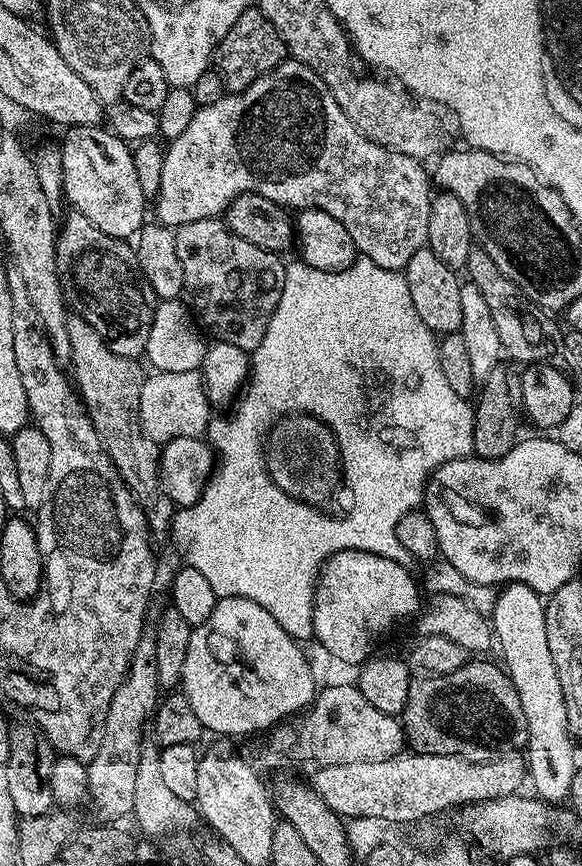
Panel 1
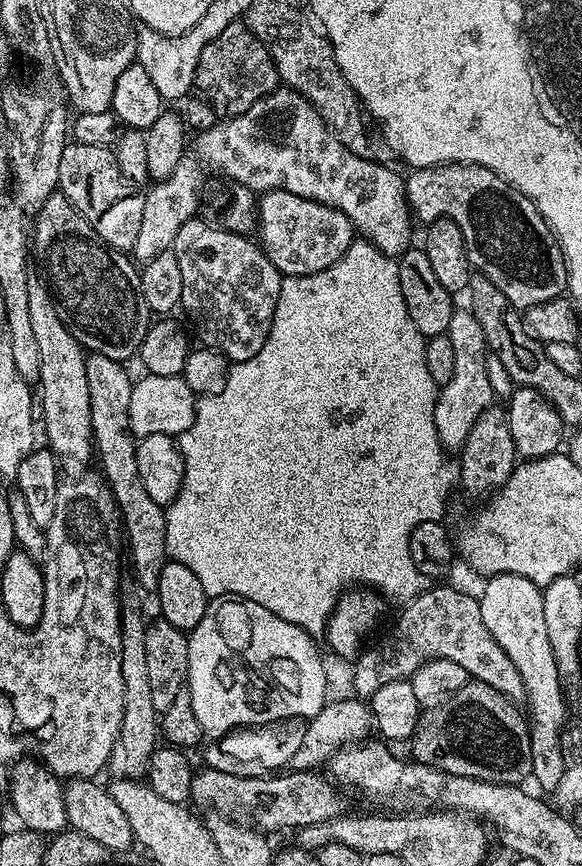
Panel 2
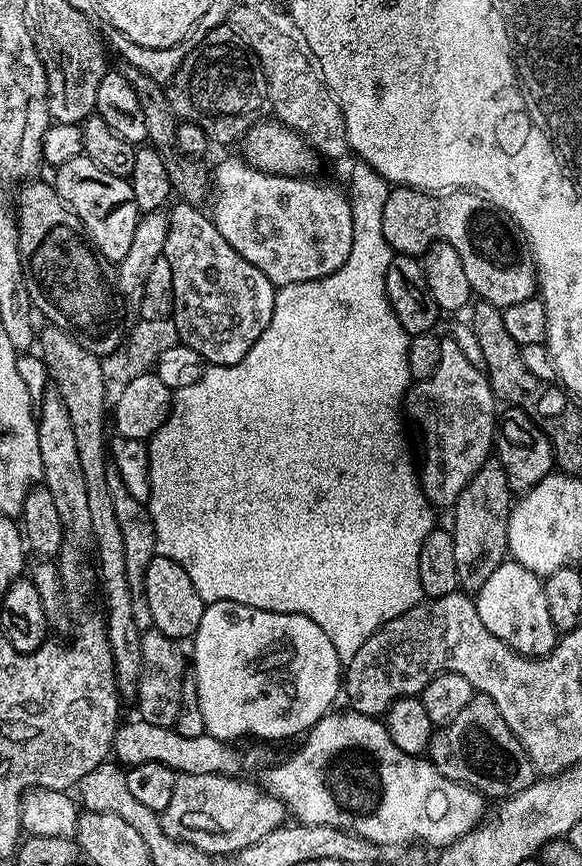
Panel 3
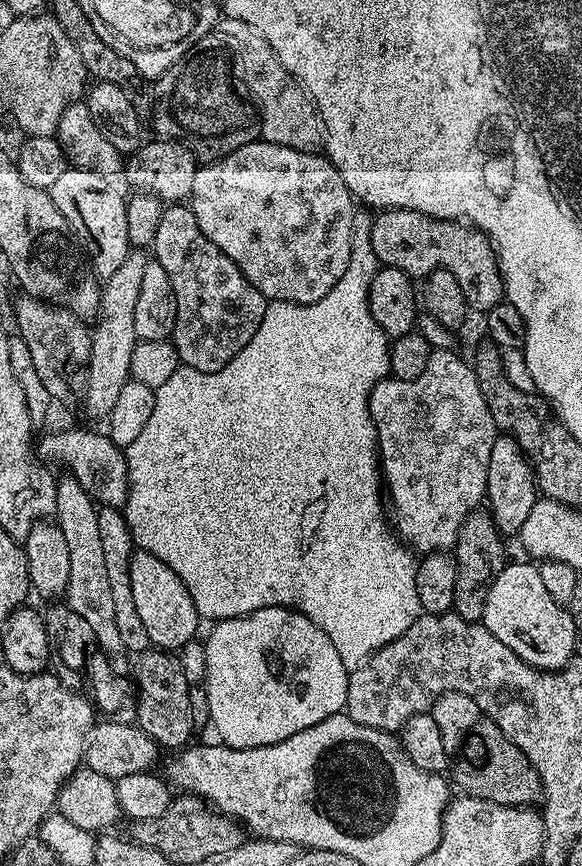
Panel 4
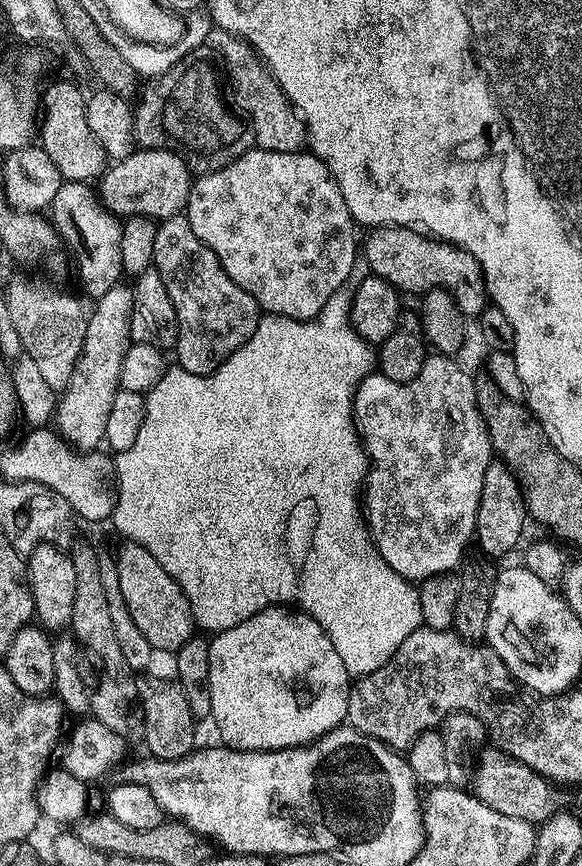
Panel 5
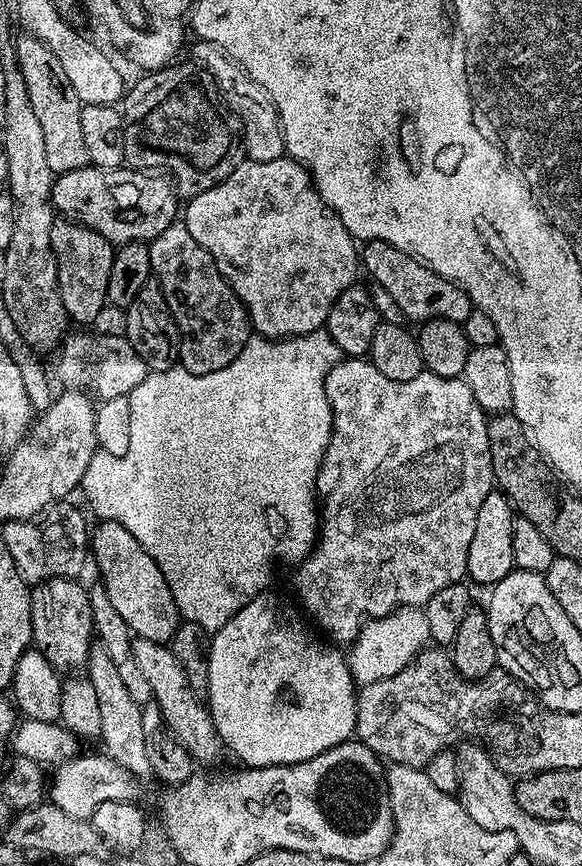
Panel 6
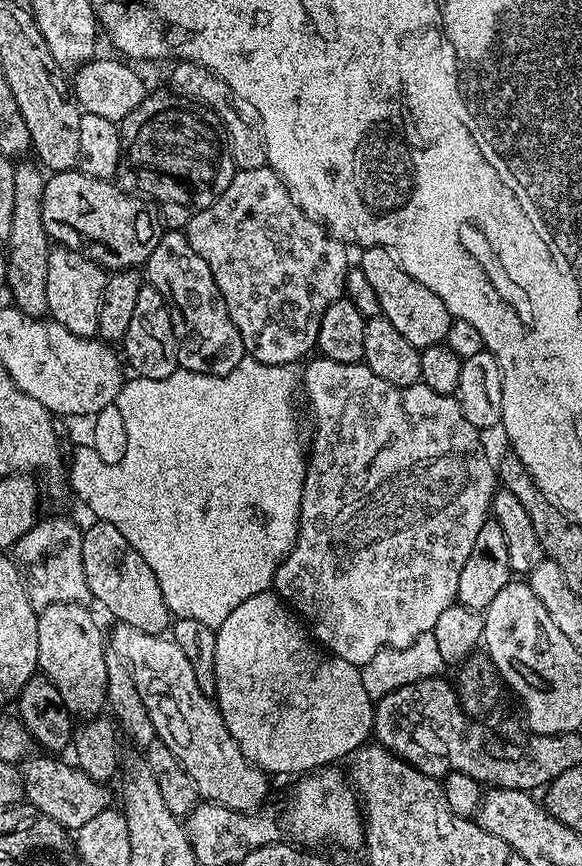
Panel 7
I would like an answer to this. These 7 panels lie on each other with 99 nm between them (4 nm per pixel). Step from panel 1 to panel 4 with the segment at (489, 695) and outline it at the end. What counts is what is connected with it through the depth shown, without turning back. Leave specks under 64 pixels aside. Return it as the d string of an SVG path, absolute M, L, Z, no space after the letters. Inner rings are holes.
M487 718L479 720L460 745L458 755L460 757L457 760L455 757L450 768L450 780L455 787L456 784L460 787L461 793L477 796L486 802L517 806L532 806L541 799L540 779L534 766L526 754L522 754L506 734L502 734L494 721Z

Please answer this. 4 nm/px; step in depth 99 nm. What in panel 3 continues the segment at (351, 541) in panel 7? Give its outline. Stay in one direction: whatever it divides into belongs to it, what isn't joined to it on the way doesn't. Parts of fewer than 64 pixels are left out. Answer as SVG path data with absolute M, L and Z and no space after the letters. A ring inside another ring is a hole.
M451 338L440 340L440 361L438 370L430 378L413 383L406 397L406 412L416 419L420 436L424 439L424 465L419 465L420 486L429 504L440 510L451 509L458 494L478 474L478 470L489 463L494 452L494 437L498 431L498 401L492 395L492 385L483 371L474 368L473 363L462 354Z

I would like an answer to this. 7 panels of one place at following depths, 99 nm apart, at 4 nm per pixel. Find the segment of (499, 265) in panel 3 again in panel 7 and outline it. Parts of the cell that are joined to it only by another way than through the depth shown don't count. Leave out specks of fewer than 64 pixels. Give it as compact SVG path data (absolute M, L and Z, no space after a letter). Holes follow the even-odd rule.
M365 248L359 255L358 267L374 288L379 311L390 322L390 326L394 326L394 330L398 330L398 334L402 334L402 338L406 338L406 342L415 348L423 350L431 344L441 343L447 337L454 319L442 298L405 274L385 248Z

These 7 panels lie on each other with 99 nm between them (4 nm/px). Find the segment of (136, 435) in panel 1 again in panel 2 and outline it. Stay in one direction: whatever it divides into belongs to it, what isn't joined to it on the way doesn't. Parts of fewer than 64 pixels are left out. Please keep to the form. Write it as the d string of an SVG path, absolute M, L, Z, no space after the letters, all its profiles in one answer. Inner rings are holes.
M95 354L89 355L86 359L86 382L90 386L90 422L92 423L92 443L94 445L95 455L100 456L100 468L99 471L102 473L103 479L106 481L108 485L108 489L112 492L113 498L116 500L116 507L122 517L122 532L126 537L126 552L132 555L132 568L136 571L136 576L140 579L140 584L144 588L148 588L148 590L155 589L156 580L162 574L162 566L168 563L170 557L168 555L168 551L166 550L166 518L164 517L165 509L158 503L154 502L154 498L150 498L150 494L146 494L146 486L143 485L142 481L139 478L138 467L135 458L135 450L137 441L134 439L132 435L132 431L130 430L130 394L132 393L132 386L134 383L133 377L128 377L128 372L123 363L118 360L111 360L110 358L106 358L105 356L97 356Z

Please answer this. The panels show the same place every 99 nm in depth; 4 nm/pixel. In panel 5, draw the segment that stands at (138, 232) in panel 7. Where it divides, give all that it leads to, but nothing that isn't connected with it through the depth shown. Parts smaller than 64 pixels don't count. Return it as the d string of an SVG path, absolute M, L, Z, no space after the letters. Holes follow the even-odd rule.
M140 148L126 159L115 161L100 177L98 199L117 218L145 216L159 222L181 215L187 209L193 179L188 163L175 150Z

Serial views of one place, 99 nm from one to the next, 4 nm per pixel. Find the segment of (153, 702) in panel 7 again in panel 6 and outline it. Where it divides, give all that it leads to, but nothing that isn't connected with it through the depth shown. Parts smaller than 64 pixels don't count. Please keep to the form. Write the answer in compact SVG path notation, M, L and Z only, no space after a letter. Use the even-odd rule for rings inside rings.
M136 638L132 641L132 649L138 662L138 670L142 670L146 682L150 682L152 700L164 715L169 732L191 754L193 761L218 759L220 752L222 753L222 745L212 721L212 714L202 703L201 697L196 696L194 690L190 690L190 682L186 682L186 674L178 658L174 658L171 647L168 644L155 644Z

